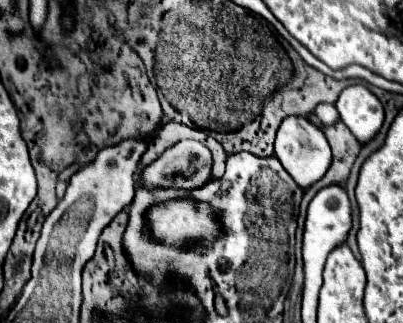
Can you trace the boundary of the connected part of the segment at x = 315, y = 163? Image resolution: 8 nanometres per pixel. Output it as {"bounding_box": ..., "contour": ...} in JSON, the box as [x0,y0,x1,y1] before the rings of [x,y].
{"bounding_box":[274,115,330,189],"contour":[[[292,115],[286,117],[276,133],[276,143],[274,143],[274,155],[280,159],[280,163],[284,165],[284,169],[294,177],[294,181],[306,189],[312,183],[316,183],[326,169],[330,167],[330,145],[328,139],[324,135],[324,131],[320,127],[316,127],[308,117],[300,117],[300,115]]]}

